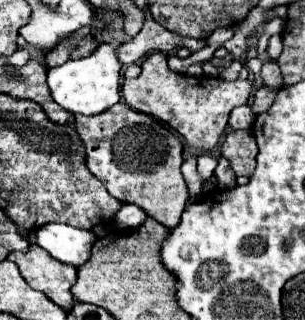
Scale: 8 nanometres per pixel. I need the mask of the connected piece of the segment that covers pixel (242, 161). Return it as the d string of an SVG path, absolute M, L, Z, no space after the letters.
M238 131L228 133L222 143L222 153L230 161L236 175L250 177L254 173L258 149L252 133L238 133Z

